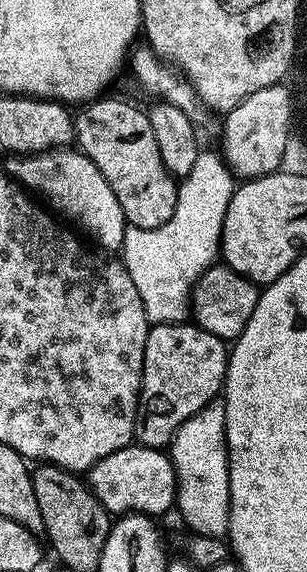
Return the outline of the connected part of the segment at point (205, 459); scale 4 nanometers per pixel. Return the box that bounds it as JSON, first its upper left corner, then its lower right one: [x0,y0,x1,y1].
[170,401,230,538]

